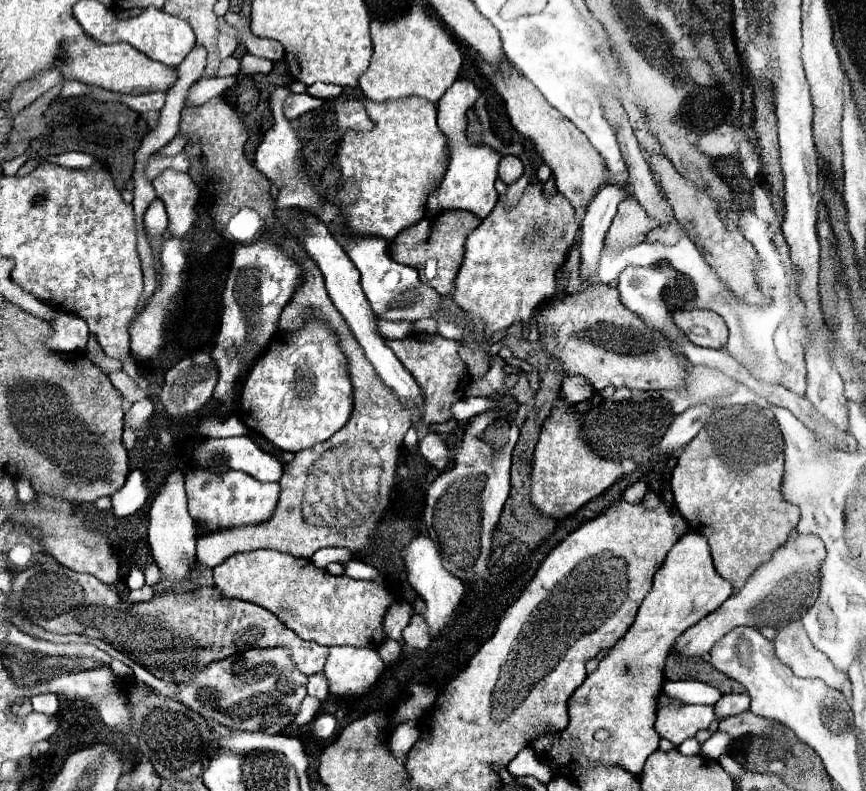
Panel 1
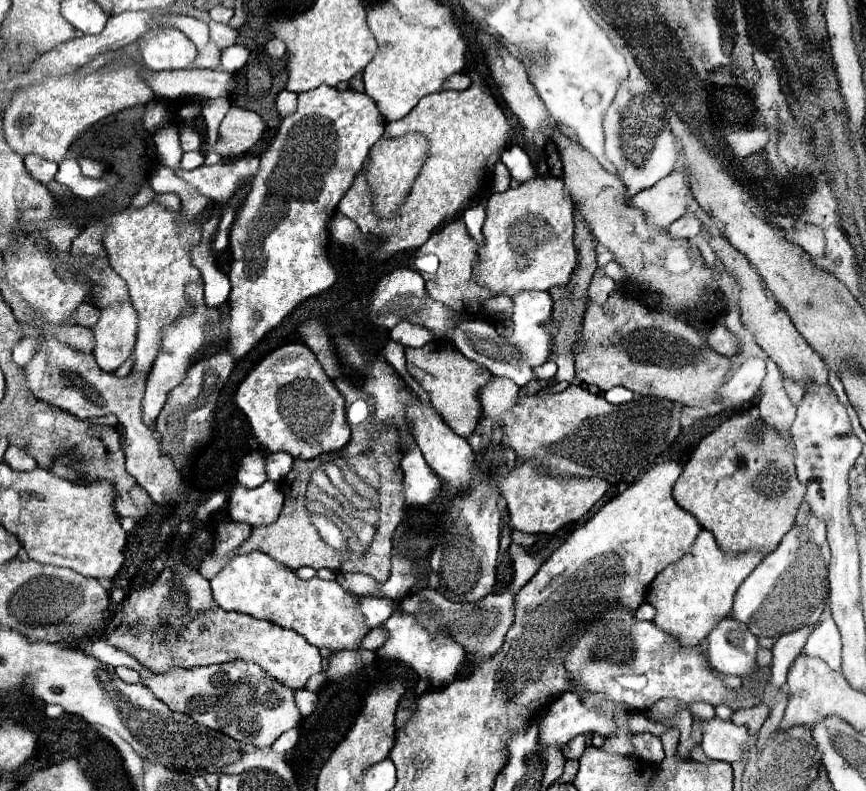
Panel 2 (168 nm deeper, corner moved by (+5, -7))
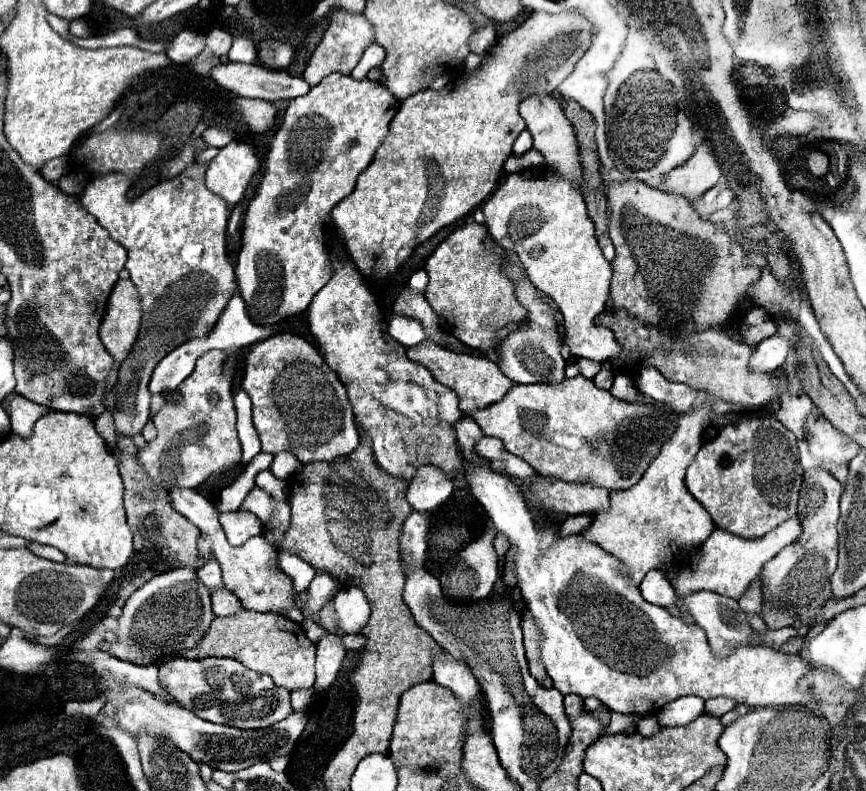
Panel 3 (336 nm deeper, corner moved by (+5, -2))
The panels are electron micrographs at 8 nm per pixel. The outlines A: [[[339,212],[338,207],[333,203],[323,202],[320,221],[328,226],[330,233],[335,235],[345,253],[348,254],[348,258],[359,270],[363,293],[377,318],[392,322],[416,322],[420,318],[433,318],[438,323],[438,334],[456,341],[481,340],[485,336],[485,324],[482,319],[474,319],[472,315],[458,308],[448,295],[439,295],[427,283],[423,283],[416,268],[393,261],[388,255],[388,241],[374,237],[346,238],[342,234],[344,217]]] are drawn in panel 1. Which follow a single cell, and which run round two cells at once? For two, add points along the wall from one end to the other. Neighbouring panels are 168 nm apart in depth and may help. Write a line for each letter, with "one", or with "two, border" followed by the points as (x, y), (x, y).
A: one

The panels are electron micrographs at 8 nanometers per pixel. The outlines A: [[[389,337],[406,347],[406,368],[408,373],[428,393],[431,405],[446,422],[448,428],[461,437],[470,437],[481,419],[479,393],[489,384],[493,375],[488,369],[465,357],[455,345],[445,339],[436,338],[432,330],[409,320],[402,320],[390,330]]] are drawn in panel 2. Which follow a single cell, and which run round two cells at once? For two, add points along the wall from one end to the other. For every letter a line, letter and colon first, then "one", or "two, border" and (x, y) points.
A: two, border (436, 338), (421, 346), (408, 346), (406, 348)

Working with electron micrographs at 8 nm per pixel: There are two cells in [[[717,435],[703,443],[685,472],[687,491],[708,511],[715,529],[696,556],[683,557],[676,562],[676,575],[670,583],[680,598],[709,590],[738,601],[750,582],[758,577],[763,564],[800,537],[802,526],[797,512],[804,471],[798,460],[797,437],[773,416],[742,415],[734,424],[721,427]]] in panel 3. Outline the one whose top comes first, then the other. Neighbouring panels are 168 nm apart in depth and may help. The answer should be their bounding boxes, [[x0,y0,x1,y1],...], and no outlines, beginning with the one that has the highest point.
[[685,415,803,539],[670,515,802,600]]

